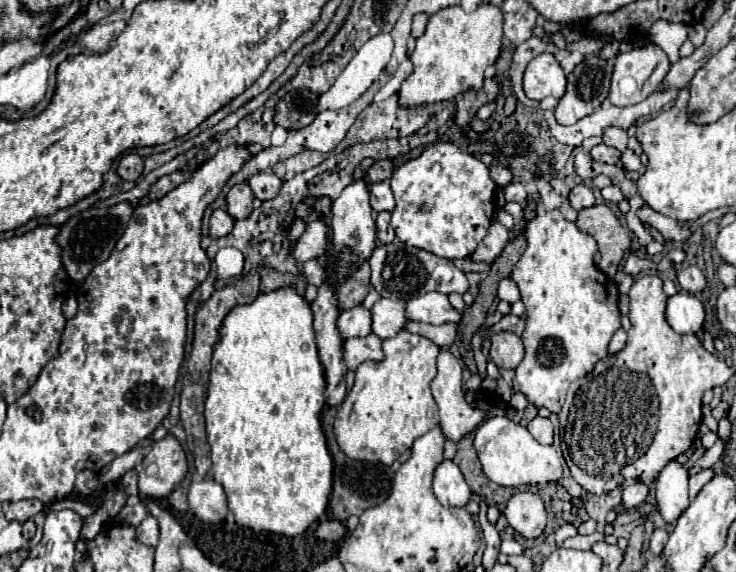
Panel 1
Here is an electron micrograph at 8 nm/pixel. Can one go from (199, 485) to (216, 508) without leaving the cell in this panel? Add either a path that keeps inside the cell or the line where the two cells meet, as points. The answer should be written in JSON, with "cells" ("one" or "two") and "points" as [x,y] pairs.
{"cells":"one","points":[[214,493]]}

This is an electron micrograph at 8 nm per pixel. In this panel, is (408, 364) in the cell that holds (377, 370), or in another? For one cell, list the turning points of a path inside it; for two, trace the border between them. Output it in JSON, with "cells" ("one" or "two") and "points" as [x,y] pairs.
{"cells":"one","points":[[398,371]]}

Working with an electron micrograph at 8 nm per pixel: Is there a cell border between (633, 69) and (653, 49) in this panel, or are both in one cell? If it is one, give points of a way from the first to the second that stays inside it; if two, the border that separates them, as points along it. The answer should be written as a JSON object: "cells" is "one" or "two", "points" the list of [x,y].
{"cells":"one","points":[[644,61]]}

